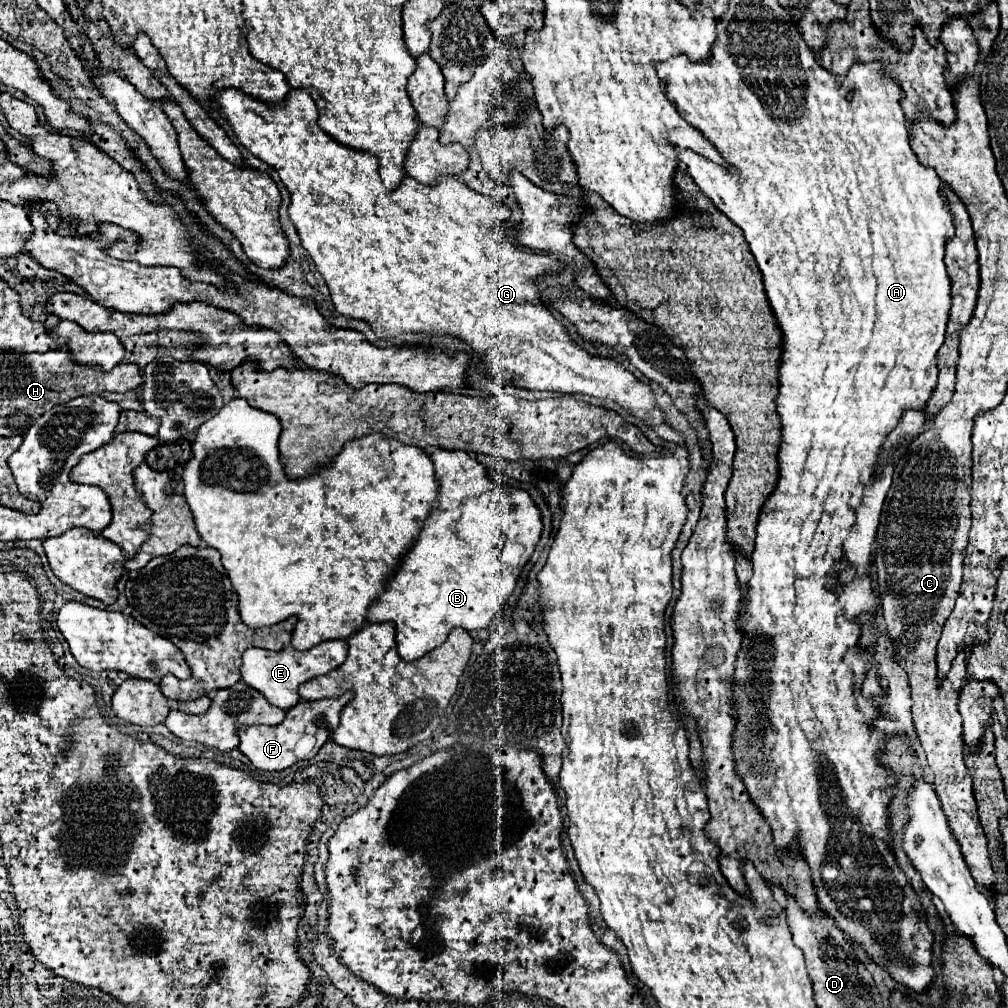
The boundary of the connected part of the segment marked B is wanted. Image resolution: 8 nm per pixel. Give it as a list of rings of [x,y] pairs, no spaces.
[[[432,448],[430,458],[440,482],[440,508],[436,506],[436,512],[430,512],[416,544],[404,556],[400,572],[394,574],[388,590],[372,604],[366,616],[368,622],[396,624],[398,654],[406,662],[418,660],[438,648],[454,628],[464,628],[468,632],[488,628],[512,596],[518,576],[542,534],[542,514],[526,490],[514,486],[500,488],[488,478],[486,468],[462,450]]]

